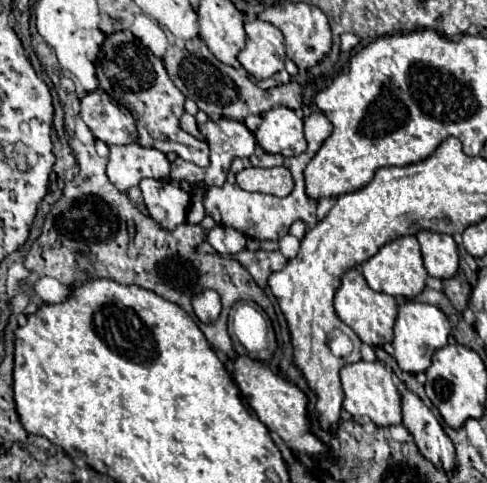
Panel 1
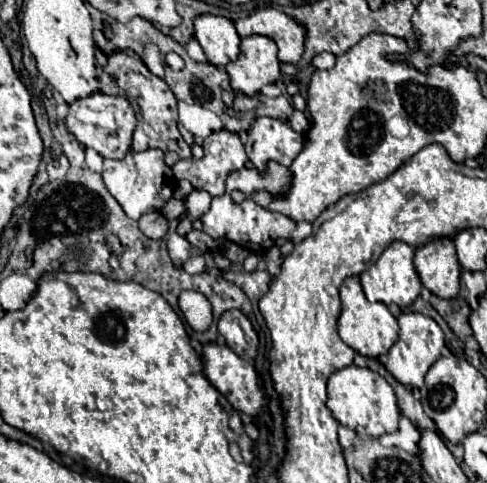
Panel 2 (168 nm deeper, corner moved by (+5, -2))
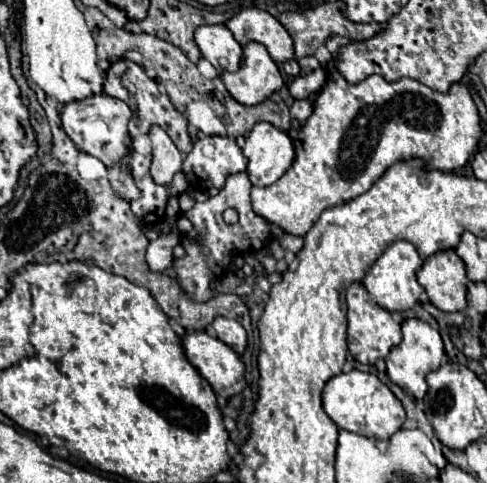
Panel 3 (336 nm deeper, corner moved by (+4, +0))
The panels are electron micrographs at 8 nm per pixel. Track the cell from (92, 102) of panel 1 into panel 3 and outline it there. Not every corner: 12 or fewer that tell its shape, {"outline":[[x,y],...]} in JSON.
{"outline":[[108,94],[66,104],[64,132],[106,166],[110,186],[136,200],[124,158],[132,110]]}

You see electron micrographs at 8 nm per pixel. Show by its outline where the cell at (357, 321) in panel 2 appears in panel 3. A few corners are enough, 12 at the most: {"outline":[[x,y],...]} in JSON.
{"outline":[[356,282],[346,288],[348,350],[376,364],[400,324]]}

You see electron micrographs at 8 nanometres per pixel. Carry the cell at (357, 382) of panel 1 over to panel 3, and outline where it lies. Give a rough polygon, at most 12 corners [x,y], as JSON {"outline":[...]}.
{"outline":[[352,370],[326,382],[338,428],[388,440],[406,420],[378,376]]}

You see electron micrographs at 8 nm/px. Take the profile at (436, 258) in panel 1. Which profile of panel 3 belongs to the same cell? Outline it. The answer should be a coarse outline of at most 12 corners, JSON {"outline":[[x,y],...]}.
{"outline":[[430,256],[418,284],[442,312],[466,310],[466,268]]}

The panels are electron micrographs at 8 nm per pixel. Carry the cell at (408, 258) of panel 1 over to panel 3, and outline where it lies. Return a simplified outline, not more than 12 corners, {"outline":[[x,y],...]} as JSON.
{"outline":[[398,240],[362,284],[388,312],[410,310],[424,292],[414,244]]}

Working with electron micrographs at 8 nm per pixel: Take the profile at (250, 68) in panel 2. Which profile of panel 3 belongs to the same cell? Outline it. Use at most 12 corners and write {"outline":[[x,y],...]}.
{"outline":[[258,42],[244,46],[240,70],[224,72],[230,96],[260,104],[284,84]]}

